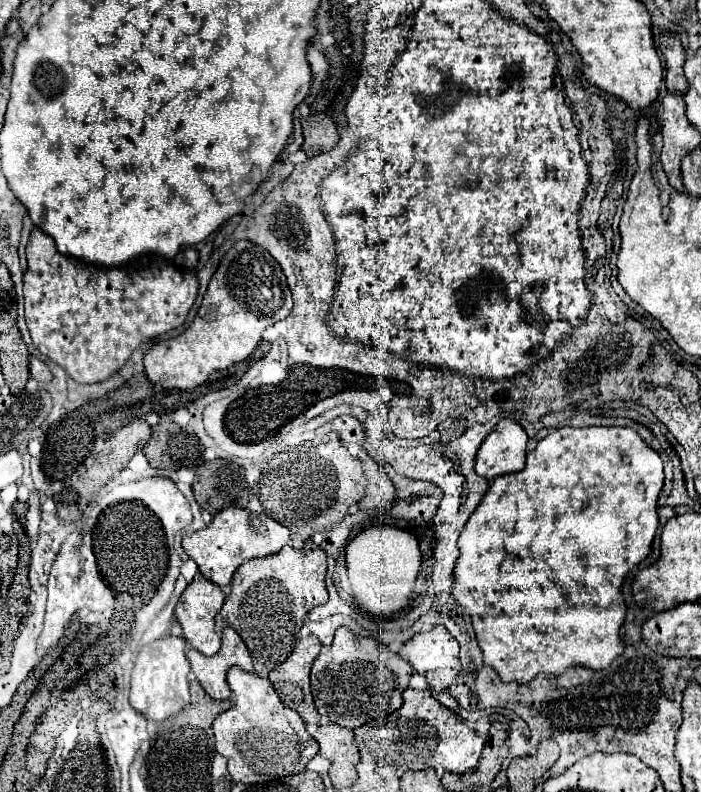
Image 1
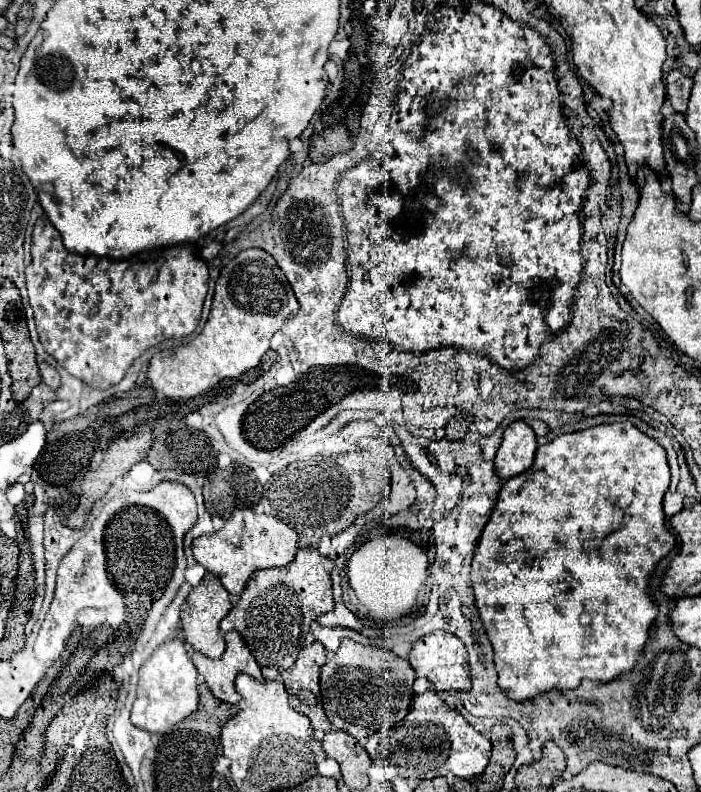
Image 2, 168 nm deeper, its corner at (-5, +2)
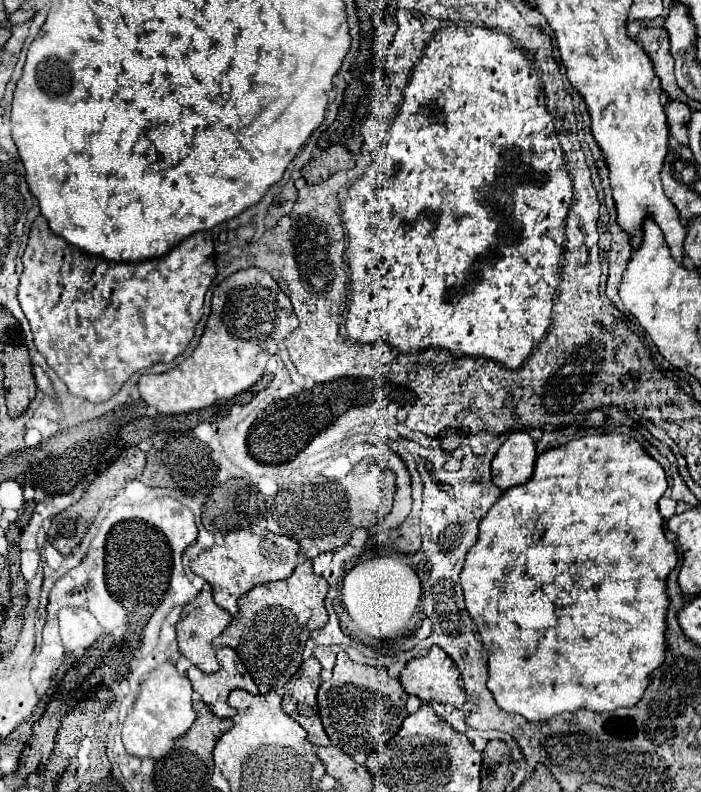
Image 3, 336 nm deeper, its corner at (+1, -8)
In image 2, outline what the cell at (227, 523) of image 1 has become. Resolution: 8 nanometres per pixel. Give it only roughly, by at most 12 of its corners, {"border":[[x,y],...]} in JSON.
{"border":[[235,509],[193,555],[241,595],[257,569],[289,565],[299,535],[263,513]]}

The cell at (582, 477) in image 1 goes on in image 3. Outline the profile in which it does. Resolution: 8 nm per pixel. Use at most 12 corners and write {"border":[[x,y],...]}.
{"border":[[509,433],[461,571],[503,711],[641,699],[677,565],[635,439]]}

